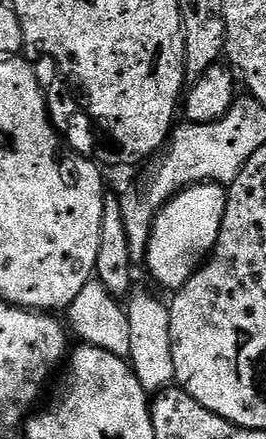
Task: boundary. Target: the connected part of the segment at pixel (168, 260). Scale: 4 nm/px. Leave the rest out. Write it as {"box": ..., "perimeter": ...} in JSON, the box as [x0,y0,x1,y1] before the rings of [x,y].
{"box":[145,181,227,291],"perimeter":[[[204,181],[201,185],[187,186],[159,210],[151,227],[151,235],[147,238],[145,262],[145,268],[157,284],[164,285],[170,291],[178,291],[199,270],[217,243],[226,206],[227,189],[213,181]]]}

